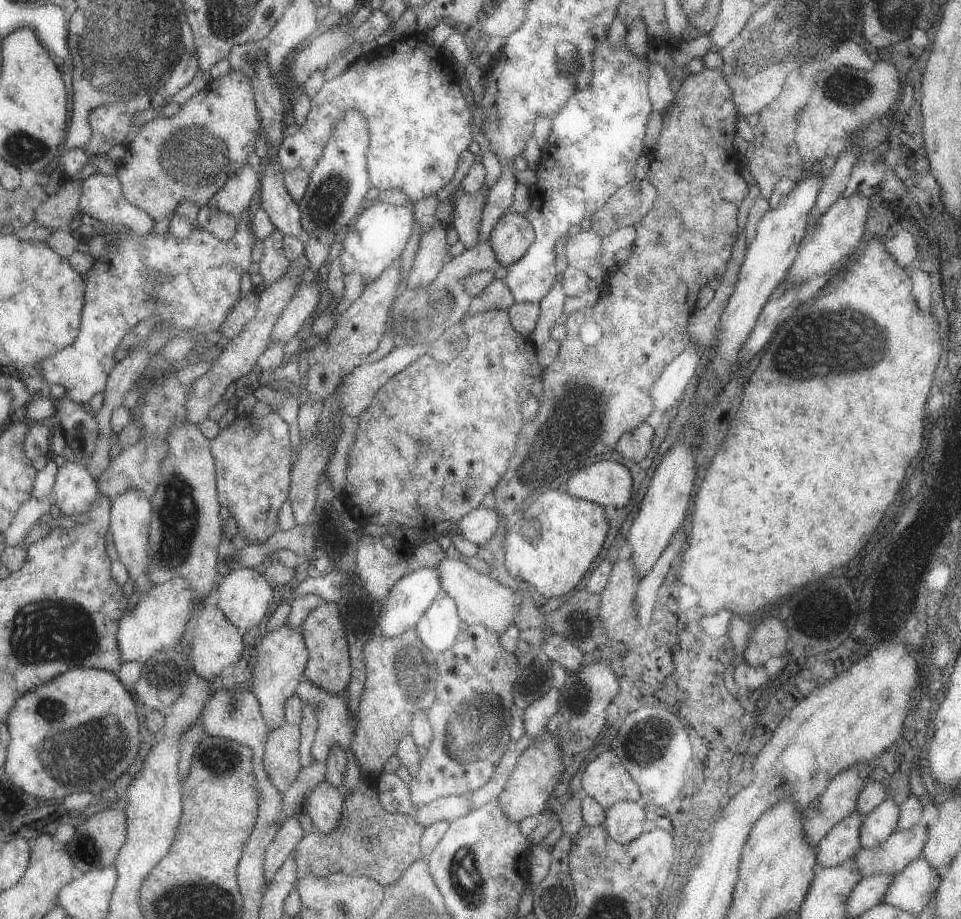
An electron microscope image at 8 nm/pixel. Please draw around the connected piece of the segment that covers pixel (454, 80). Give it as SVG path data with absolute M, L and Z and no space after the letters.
M411 36L399 42L391 42L385 48L377 46L375 50L361 54L355 62L347 66L343 74L329 82L323 82L319 92L311 98L311 110L305 122L293 136L285 136L279 148L273 152L273 160L279 164L279 168L283 172L293 168L311 170L321 158L335 124L345 116L347 110L357 110L365 118L369 134L373 134L365 154L369 184L375 186L379 192L399 188L411 202L437 194L439 188L449 184L453 180L459 154L467 150L469 144L477 138L473 114L467 110L455 64L445 58L443 50L433 48L423 36Z

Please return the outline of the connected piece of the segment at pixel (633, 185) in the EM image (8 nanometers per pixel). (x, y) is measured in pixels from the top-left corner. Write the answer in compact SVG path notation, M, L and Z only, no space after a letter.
M645 178L633 180L611 194L605 206L601 206L601 210L595 210L589 218L581 220L579 226L585 232L593 230L601 238L619 228L635 226L653 208L655 194L655 188Z

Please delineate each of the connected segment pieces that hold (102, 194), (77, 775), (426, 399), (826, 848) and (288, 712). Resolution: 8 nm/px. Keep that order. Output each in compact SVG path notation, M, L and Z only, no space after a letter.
M95 172L93 176L85 178L81 182L81 196L79 196L79 208L83 214L91 214L93 220L97 222L97 228L101 230L129 230L133 234L149 234L151 228L155 226L155 218L151 218L145 210L129 204L123 198L121 184L117 176L103 176Z
M71 668L29 694L23 694L11 706L3 724L11 738L7 744L3 772L13 786L41 800L61 800L67 794L67 774L69 792L81 792L85 784L85 790L97 794L103 786L125 774L125 770L135 762L141 744L135 702L129 696L129 690L123 688L115 674L97 668Z
M493 280L489 286L485 286L481 290L479 296L469 298L469 308L465 312L465 316L459 320L459 326L463 328L465 336L467 336L467 344L461 350L461 354L457 354L453 360L449 362L437 362L431 356L421 356L417 360L413 360L409 366L405 366L401 372L397 372L395 376L391 376L373 396L369 408L365 408L357 418L357 430L355 430L355 442L349 450L349 458L347 458L347 484L343 490L343 502L345 502L345 514L351 516L351 520L359 526L359 530L363 530L367 524L375 524L375 526L401 526L401 528L421 528L421 530L431 530L433 524L441 522L441 520L451 520L451 524L457 524L461 518L465 518L471 510L481 506L481 500L485 498L485 494L493 492L493 488L501 482L501 476L505 476L507 468L509 468L509 460L515 452L517 440L519 440L519 432L523 426L523 416L521 416L521 402L527 398L529 388L531 388L531 380L533 378L541 378L543 368L537 364L535 358L535 346L531 342L531 338L523 338L521 334L517 334L511 328L509 322L509 308L513 306L513 296L507 290L507 286L503 284L503 280Z
M851 812L847 818L837 822L815 846L815 862L823 868L833 868L853 858L861 850L859 828L863 818L865 816Z
M293 694L285 702L285 722L271 730L263 748L263 768L269 776L269 782L283 794L295 782L301 764L299 764L299 724L303 718L303 700Z

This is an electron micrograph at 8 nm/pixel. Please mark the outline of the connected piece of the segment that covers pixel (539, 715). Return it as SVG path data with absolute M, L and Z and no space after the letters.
M551 686L551 690L547 690L547 694L543 694L541 698L537 698L535 702L531 702L523 712L523 720L525 720L525 732L527 734L543 734L547 722L551 720L551 716L559 710L559 696L561 690L557 686Z

